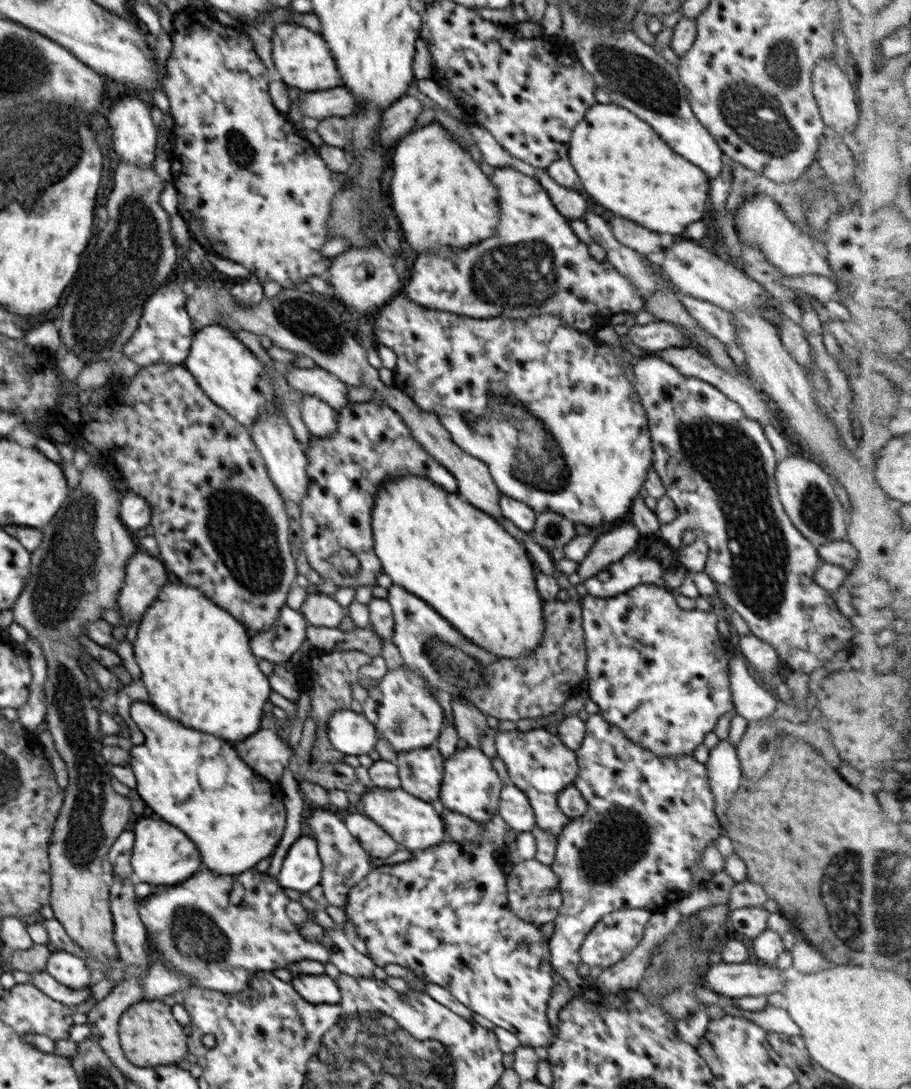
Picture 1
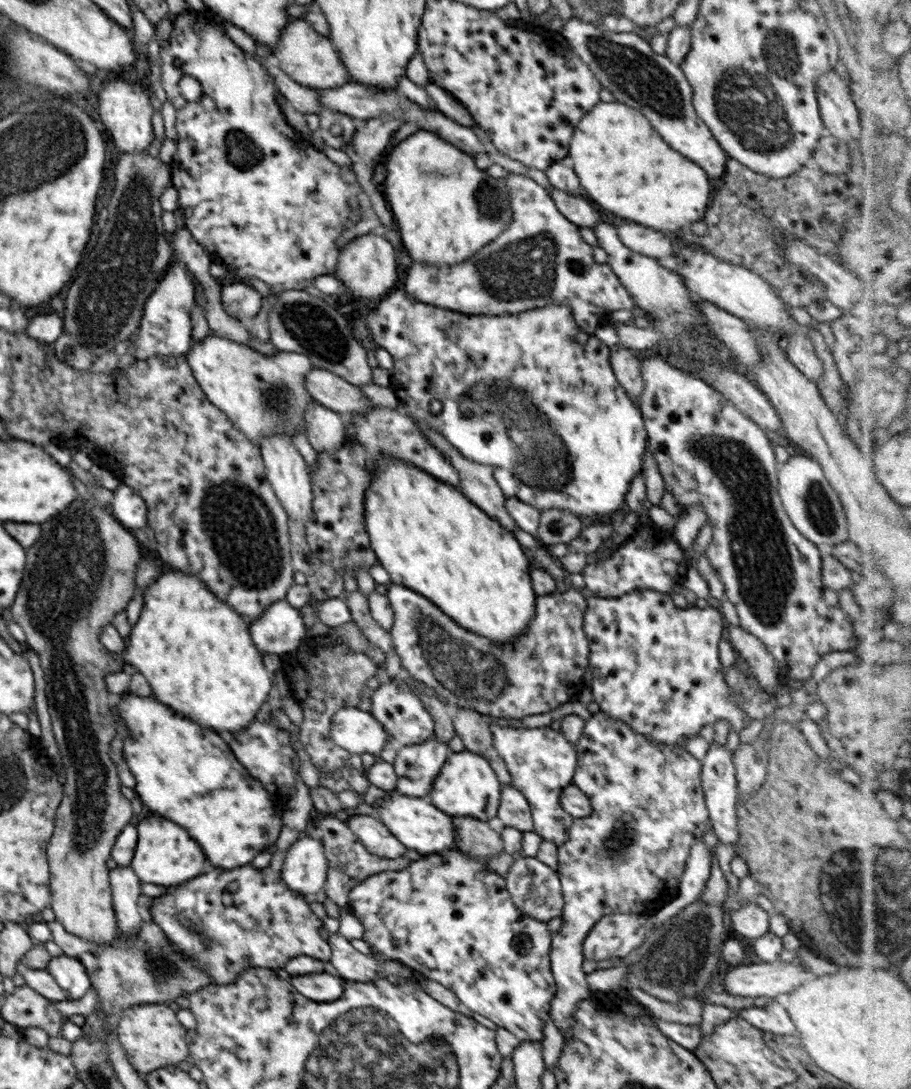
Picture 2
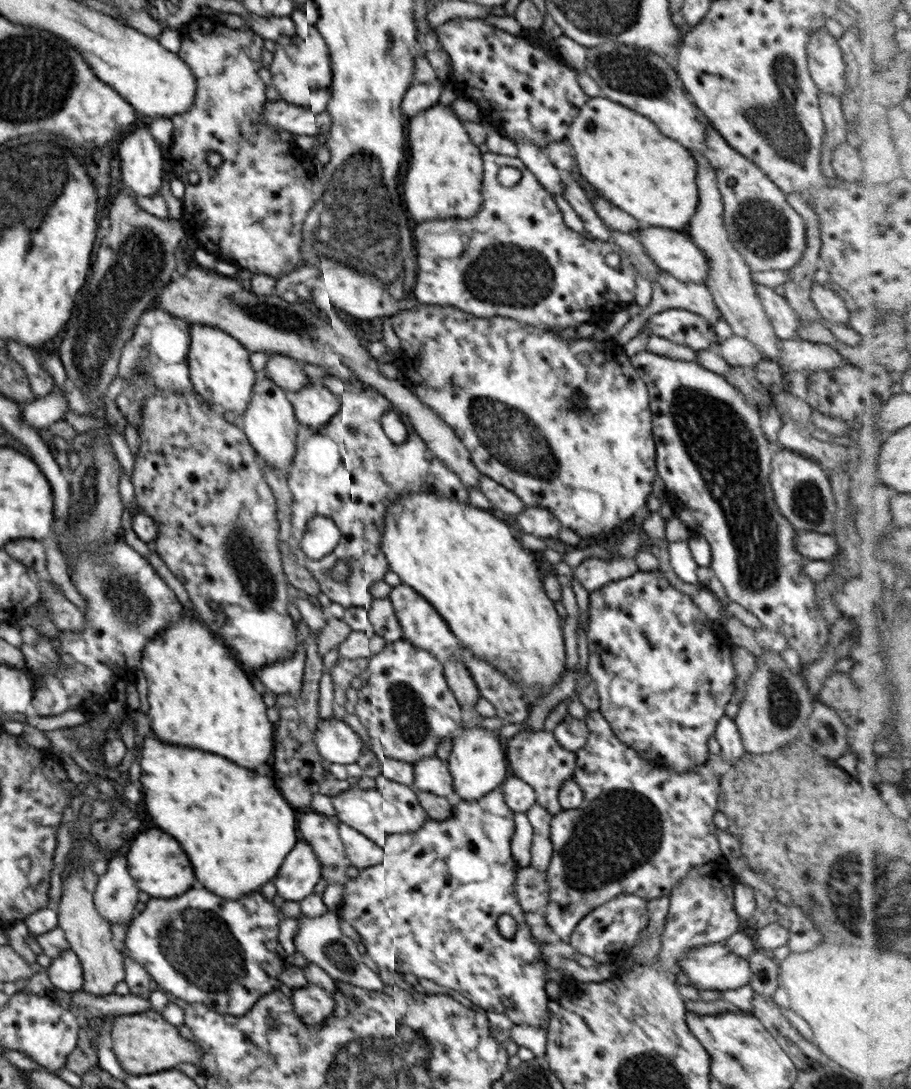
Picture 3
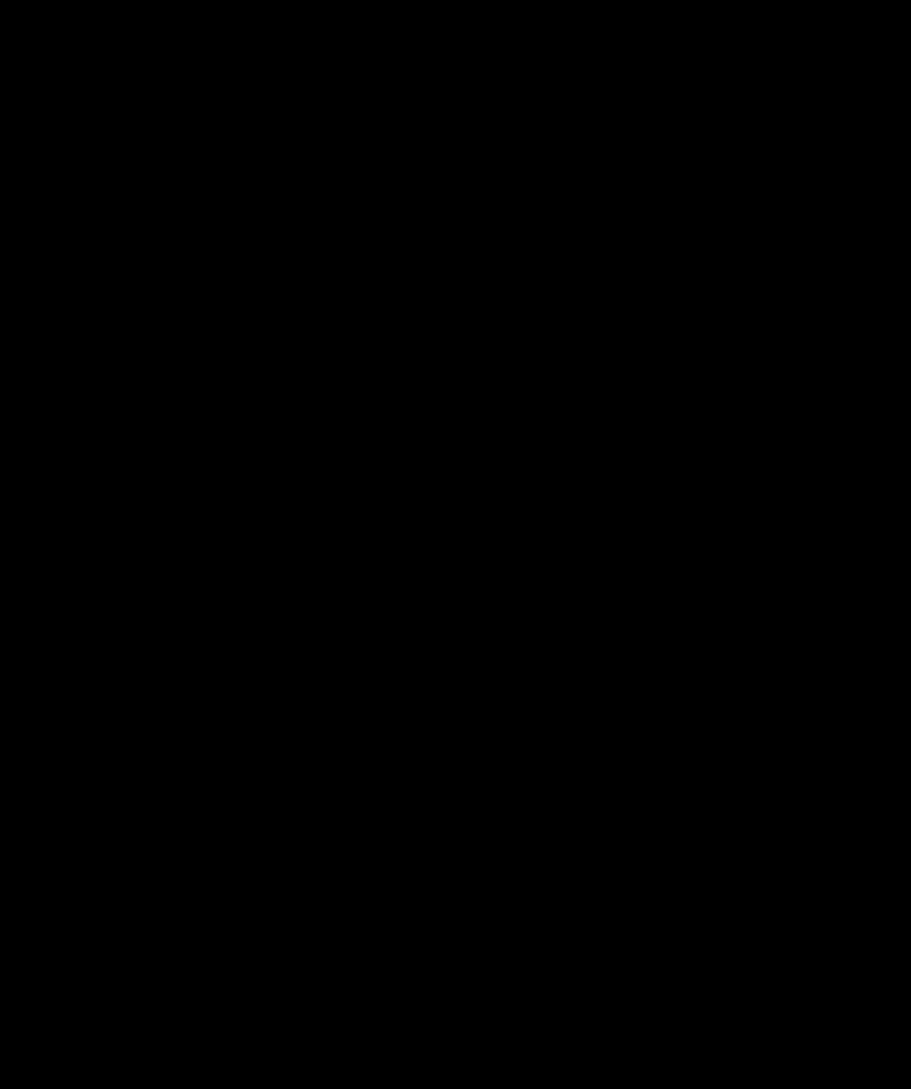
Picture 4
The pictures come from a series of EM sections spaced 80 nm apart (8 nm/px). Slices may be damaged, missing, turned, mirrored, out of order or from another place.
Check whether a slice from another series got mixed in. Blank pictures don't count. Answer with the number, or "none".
none

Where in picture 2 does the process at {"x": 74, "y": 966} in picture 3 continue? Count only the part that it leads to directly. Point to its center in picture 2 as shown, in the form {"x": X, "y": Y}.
{"x": 69, "y": 973}

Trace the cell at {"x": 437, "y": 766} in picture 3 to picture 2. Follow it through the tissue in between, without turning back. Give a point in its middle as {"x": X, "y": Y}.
{"x": 417, "y": 766}

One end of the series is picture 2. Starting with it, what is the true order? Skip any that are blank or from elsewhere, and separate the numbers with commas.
2, 1, 3

